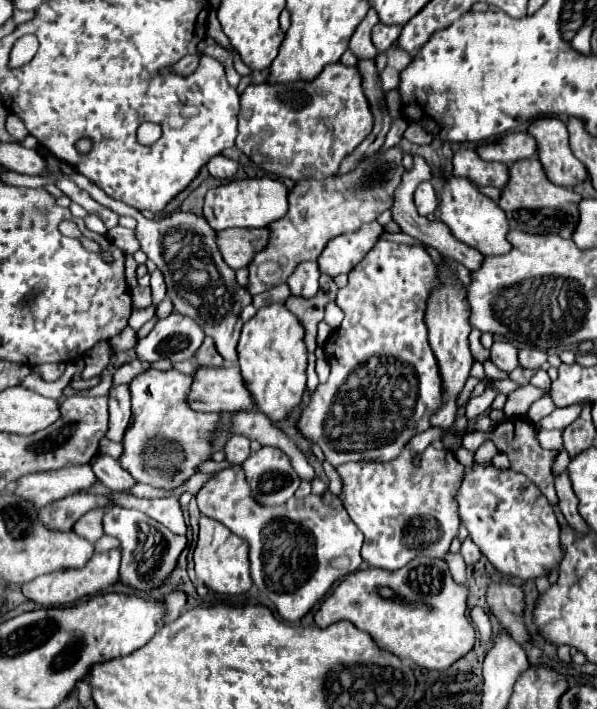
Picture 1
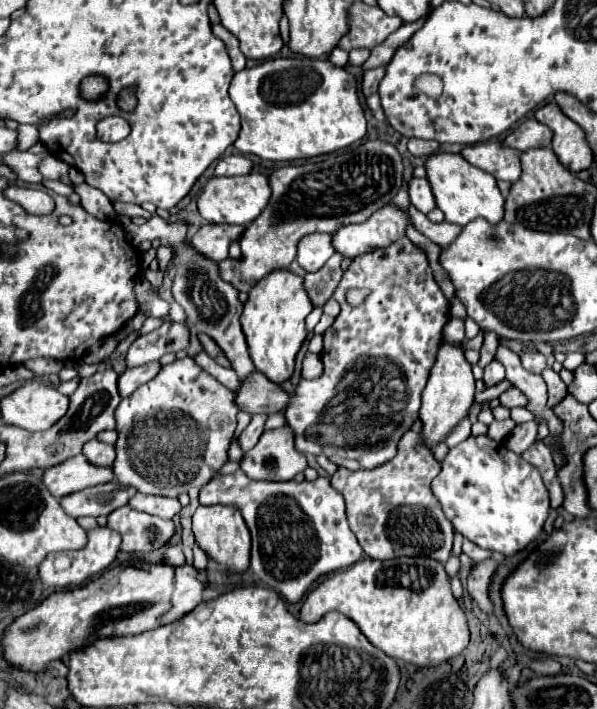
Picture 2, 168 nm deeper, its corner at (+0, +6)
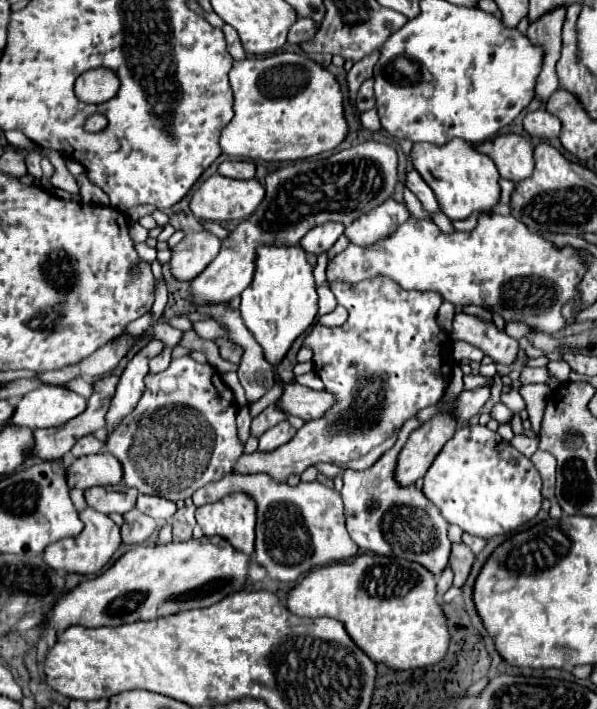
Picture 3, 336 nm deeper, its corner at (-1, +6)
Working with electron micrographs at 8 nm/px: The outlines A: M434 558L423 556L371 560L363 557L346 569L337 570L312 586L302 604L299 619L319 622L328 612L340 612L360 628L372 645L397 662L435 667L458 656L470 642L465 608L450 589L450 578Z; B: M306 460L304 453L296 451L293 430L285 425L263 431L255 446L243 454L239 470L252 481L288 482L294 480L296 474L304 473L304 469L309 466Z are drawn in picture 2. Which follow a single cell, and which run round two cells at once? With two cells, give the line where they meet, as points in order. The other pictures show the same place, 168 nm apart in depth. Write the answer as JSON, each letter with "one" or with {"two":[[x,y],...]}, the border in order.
{"A":"one","B":"one"}

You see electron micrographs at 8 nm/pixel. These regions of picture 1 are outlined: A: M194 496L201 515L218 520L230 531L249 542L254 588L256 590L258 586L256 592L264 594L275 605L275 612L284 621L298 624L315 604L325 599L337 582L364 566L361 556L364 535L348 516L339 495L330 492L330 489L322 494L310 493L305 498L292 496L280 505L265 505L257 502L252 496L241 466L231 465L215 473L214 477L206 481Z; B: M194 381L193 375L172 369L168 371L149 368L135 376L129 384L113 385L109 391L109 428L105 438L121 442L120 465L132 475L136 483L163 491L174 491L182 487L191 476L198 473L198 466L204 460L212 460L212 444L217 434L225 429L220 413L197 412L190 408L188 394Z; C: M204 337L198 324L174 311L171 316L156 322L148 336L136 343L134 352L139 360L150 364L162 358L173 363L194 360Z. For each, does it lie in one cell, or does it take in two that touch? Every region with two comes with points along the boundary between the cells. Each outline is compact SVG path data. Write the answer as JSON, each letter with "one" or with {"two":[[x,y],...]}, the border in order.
{"A":"one","B":{"two":[[129,384],[130,416],[121,441]]},"C":"one"}

